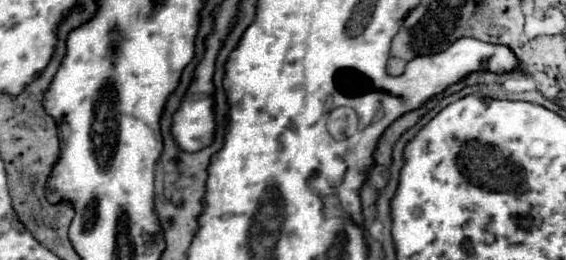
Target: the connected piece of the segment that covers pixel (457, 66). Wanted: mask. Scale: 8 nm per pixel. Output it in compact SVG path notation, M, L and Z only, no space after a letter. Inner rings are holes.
M464 36L464 38L458 38L444 52L428 54L428 56L416 56L414 60L410 60L406 66L406 72L400 76L400 80L396 84L400 84L400 86L422 86L422 104L424 104L428 98L432 98L434 94L440 94L444 88L462 80L466 74L484 68L482 62L486 62L486 70L492 70L492 72L508 72L508 70L518 68L518 60L510 48L500 46L500 44L486 44L486 42L480 42L476 38Z

